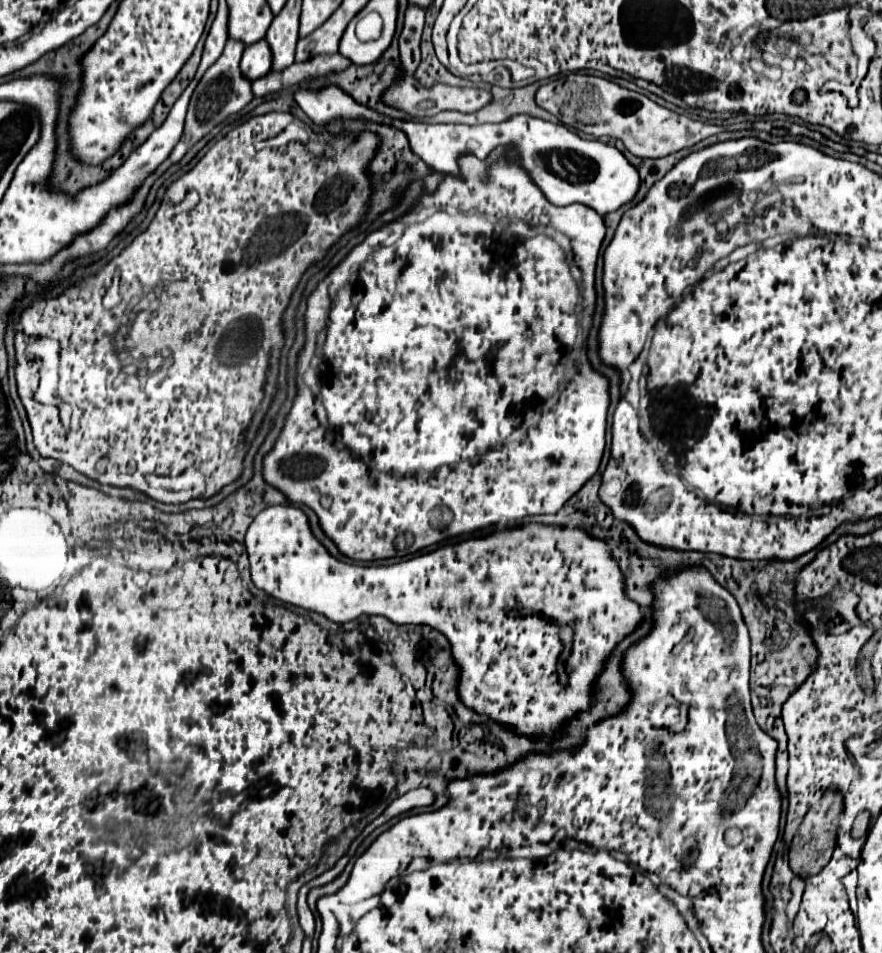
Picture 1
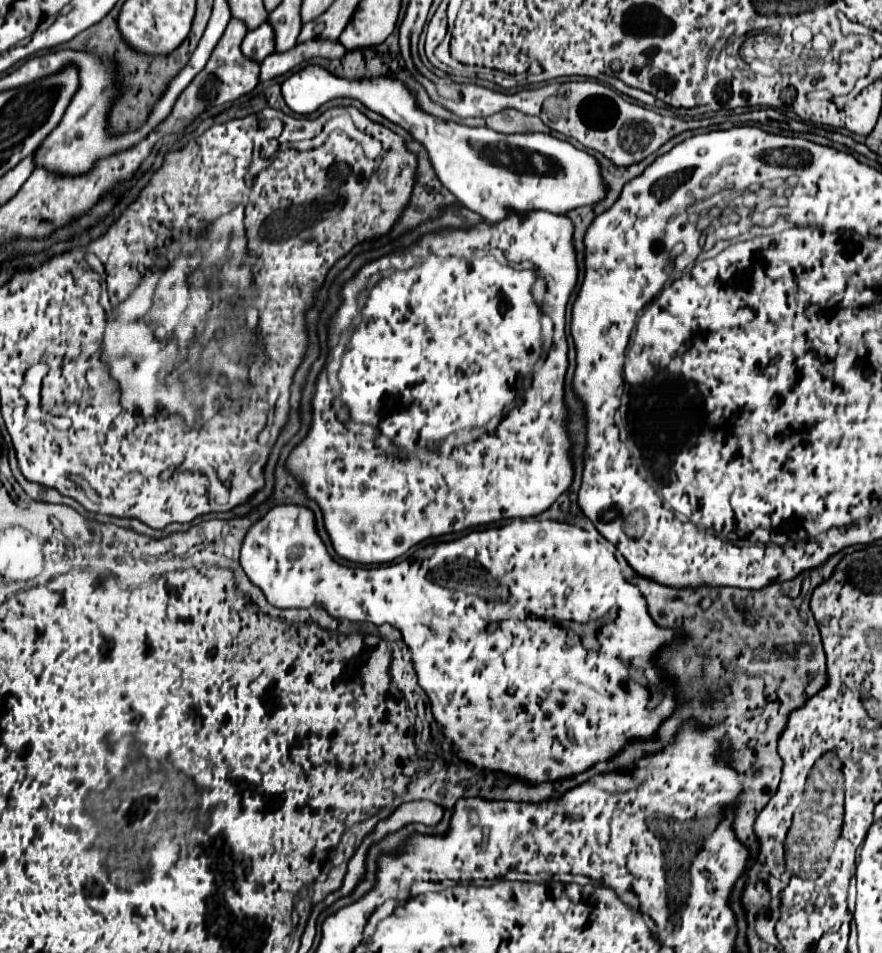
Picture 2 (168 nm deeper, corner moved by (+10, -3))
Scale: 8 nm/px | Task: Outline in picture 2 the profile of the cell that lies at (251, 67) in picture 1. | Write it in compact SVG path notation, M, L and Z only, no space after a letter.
M269 21L245 35L241 51L247 59L253 59L257 63L261 63L265 55L273 53L273 27L269 27Z

